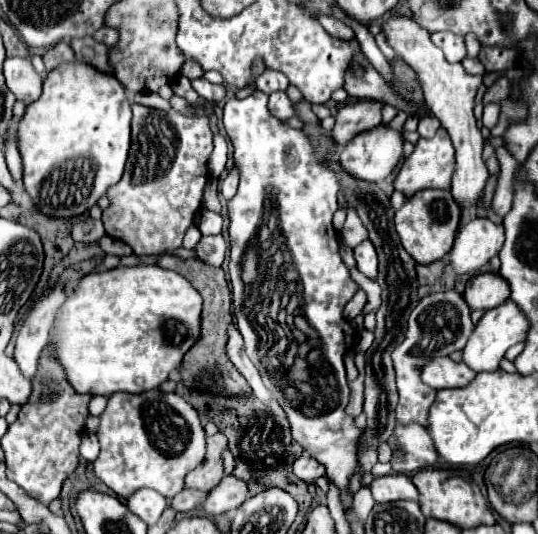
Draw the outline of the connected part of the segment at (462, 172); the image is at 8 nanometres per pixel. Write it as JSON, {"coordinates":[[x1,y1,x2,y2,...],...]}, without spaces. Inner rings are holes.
{"coordinates":[[392,17,384,23,382,31,388,37,388,43,392,49,418,73,422,89,424,89,424,99,428,101,430,111,440,119,442,127,448,131,452,145,456,149,456,171,452,175,452,197,462,209,476,207,486,181,490,179,488,167,482,159,482,147,484,147,484,137,476,125,476,117,472,113,474,109,474,99,476,93,486,77,484,75,470,75,462,67,462,63,448,63,444,59,444,53,430,41,430,33,416,25,410,17]]}

